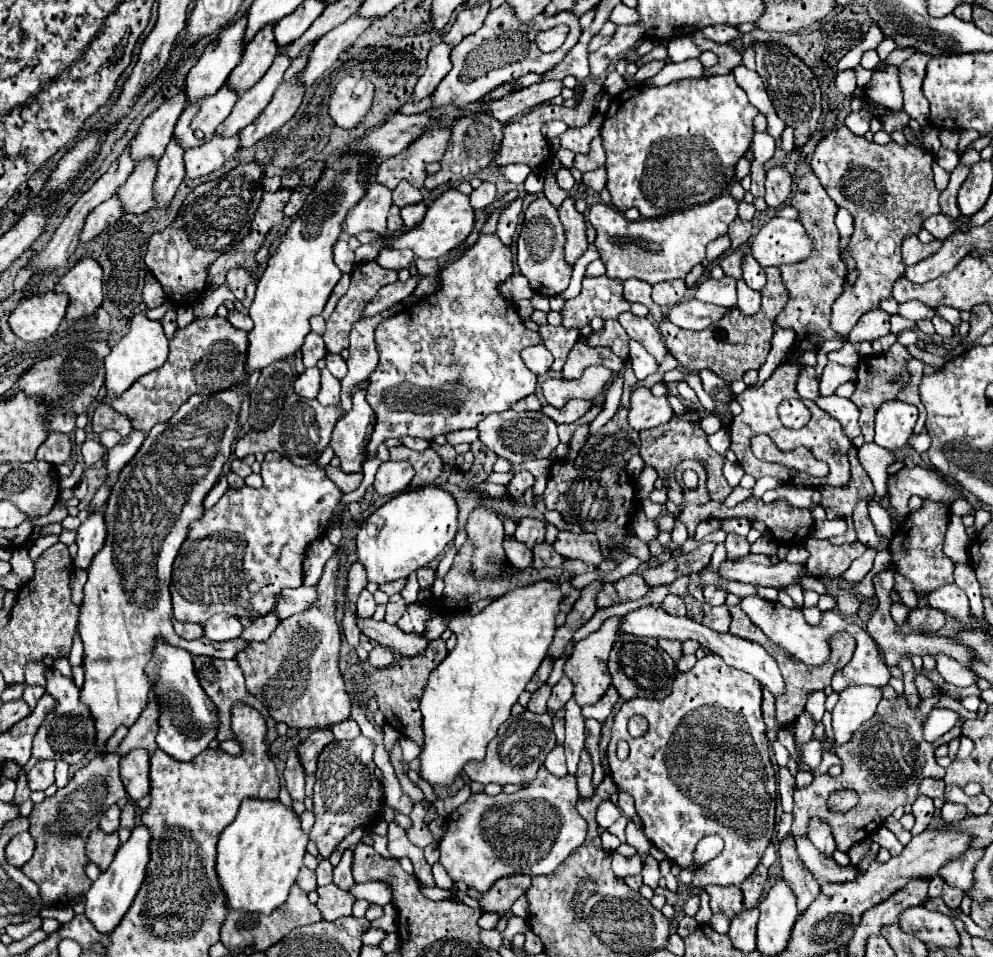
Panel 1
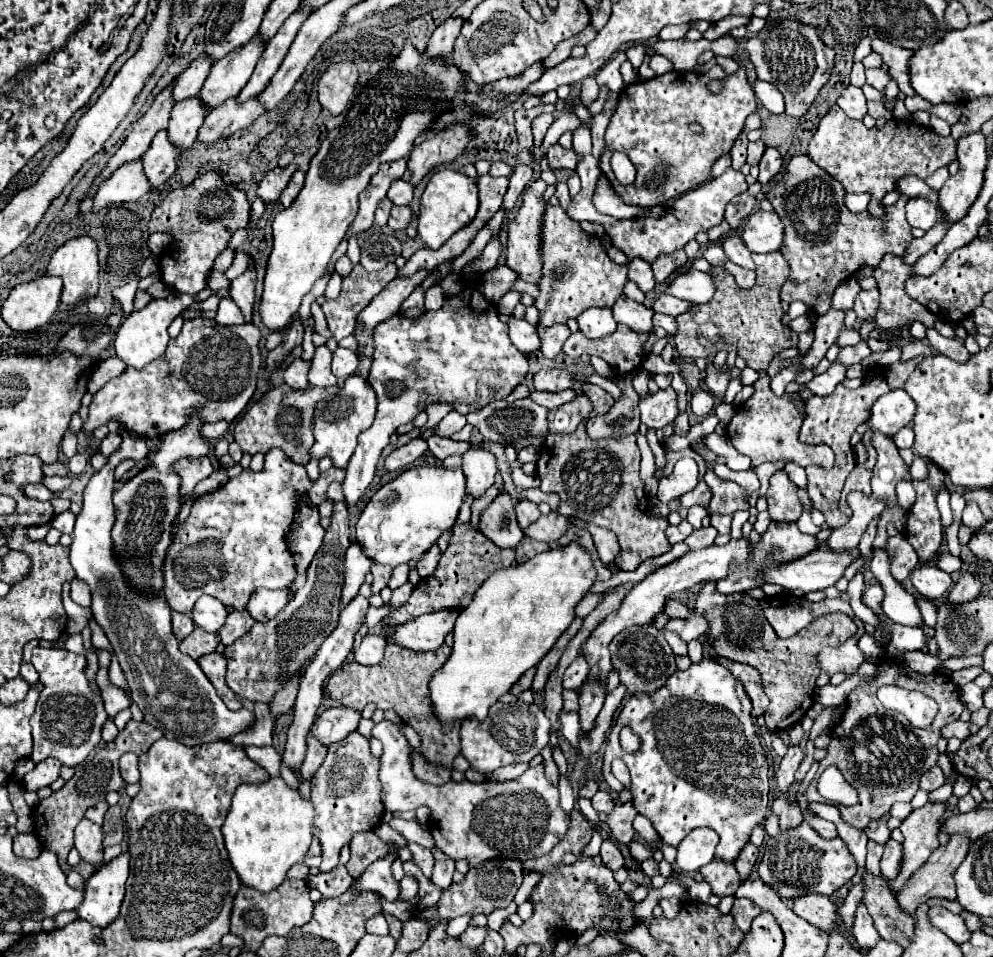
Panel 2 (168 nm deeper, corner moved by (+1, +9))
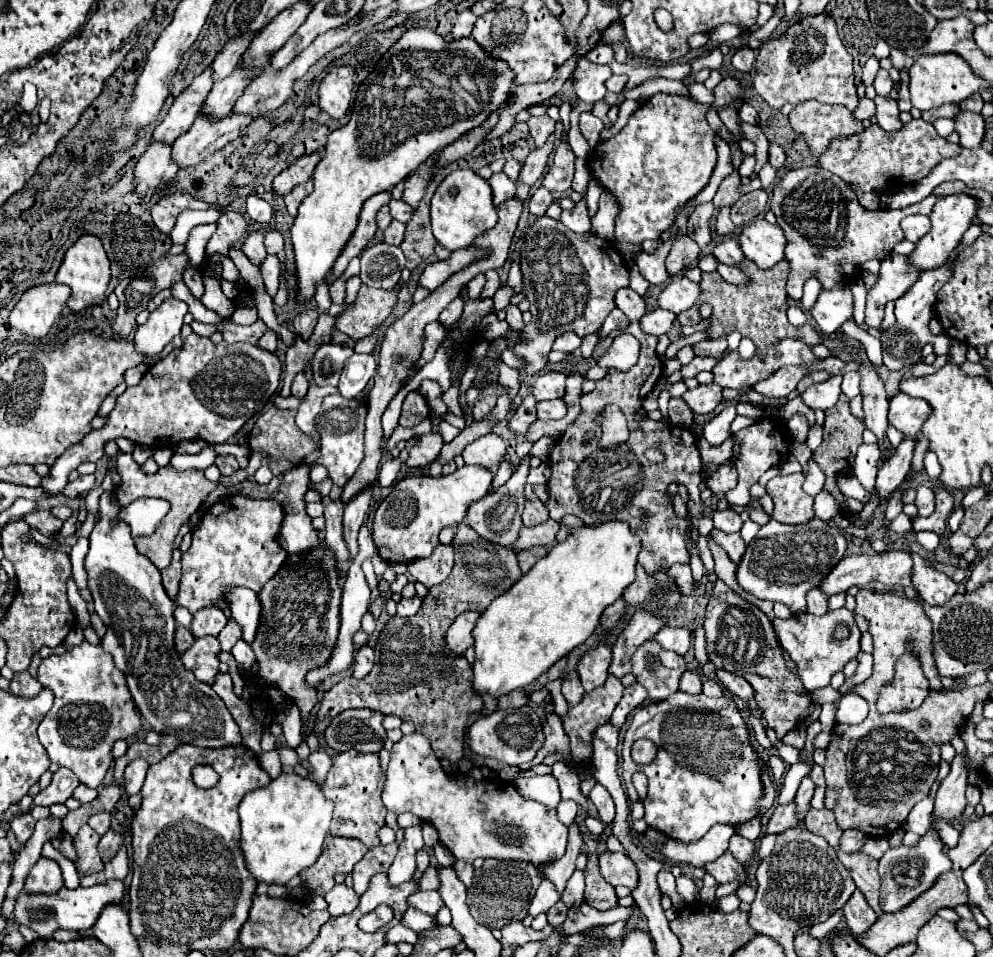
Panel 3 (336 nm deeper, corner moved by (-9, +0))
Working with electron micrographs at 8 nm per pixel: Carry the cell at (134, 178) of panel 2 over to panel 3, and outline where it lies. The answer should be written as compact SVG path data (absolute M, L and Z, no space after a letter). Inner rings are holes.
M152 142L134 170L134 182L136 186L146 184L148 188L156 190L168 184L178 170L178 164L172 160L172 144Z

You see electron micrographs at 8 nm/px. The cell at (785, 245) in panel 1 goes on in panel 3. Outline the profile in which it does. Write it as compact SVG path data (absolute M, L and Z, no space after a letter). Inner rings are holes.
M754 218L742 228L738 244L746 260L752 260L760 270L770 270L784 258L786 238L778 224L768 224L764 218Z

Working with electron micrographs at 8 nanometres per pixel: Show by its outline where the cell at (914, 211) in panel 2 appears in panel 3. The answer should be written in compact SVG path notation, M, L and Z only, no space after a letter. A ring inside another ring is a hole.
M906 216L902 222L900 222L902 230L904 230L904 236L906 240L910 242L918 242L928 230L930 230L930 218L928 216Z

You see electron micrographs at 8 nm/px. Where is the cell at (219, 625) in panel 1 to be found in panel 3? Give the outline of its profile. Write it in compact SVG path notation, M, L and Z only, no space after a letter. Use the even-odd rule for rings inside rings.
M206 606L206 608L200 608L198 612L194 612L190 632L194 634L194 638L218 636L222 626L226 626L224 612L220 608L216 608L216 606Z

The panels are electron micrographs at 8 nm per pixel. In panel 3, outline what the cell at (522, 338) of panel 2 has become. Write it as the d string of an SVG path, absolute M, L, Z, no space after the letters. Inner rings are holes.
M508 304L504 310L506 310L506 322L510 324L510 328L516 330L516 332L520 332L524 328L524 322L522 322L522 312L518 310L518 306Z

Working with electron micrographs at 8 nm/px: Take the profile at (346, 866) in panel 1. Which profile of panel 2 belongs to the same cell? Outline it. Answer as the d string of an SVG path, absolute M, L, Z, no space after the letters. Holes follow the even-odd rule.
M338 865L336 869L332 869L328 873L308 877L308 885L316 887L322 893L322 897L338 897L338 895L342 895L352 885L352 881L354 879L350 877L350 873L346 871L344 865Z

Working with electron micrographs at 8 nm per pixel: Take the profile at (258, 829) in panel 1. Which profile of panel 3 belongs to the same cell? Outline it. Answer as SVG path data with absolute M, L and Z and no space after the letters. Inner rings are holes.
M282 772L270 786L246 794L240 802L242 850L246 866L254 878L266 884L286 884L304 868L312 866L322 852L324 838L328 836L332 808L334 804L310 776L294 772Z

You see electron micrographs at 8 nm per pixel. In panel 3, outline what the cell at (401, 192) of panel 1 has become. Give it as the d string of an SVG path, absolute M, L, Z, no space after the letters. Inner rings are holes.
M392 200L388 206L390 206L390 216L392 216L394 220L404 222L404 224L410 220L412 208L410 208L406 202L402 202L402 200Z

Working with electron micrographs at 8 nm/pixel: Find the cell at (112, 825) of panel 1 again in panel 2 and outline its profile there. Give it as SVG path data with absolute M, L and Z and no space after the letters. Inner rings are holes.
M102 801L102 803L98 803L96 807L90 807L90 809L86 811L86 817L88 817L90 821L102 825L102 823L104 823L104 815L106 815L106 811L108 811L108 803Z

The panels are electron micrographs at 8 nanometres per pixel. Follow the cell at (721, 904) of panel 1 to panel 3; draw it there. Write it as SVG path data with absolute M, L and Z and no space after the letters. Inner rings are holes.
M724 852L718 860L704 864L704 868L718 880L718 884L732 882L732 880L742 880L742 882L746 880L746 872L744 872L742 864L738 860L734 860L734 856L730 852Z

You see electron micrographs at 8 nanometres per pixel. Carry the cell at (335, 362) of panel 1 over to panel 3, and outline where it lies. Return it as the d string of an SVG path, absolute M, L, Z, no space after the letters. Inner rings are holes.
M352 354L340 374L338 392L344 398L356 398L366 388L376 372L376 360L372 354Z

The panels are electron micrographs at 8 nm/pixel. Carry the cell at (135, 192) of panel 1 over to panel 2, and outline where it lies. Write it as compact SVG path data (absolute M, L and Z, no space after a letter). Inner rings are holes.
M158 131L156 137L152 139L150 149L140 159L152 191L164 185L172 177L172 173L176 171L176 159L178 151L168 143L166 131Z

